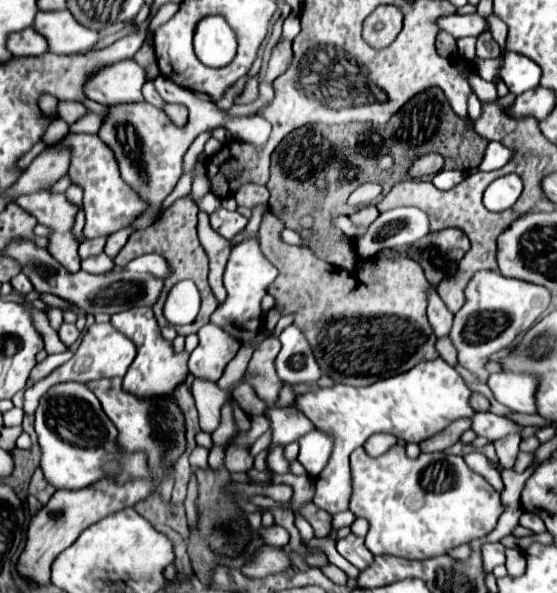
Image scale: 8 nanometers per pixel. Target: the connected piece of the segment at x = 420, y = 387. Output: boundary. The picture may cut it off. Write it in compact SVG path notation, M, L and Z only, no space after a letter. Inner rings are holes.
M437 357L433 361L417 363L411 371L377 381L369 387L337 383L335 387L319 389L295 399L295 407L301 409L317 427L299 439L301 449L297 457L309 477L315 477L313 503L331 515L347 511L351 499L349 455L357 447L361 447L375 433L391 433L407 443L421 443L423 439L443 431L451 421L471 417L475 411L469 407L469 395L471 389L465 385L461 375ZM323 431L327 431L333 441Z

